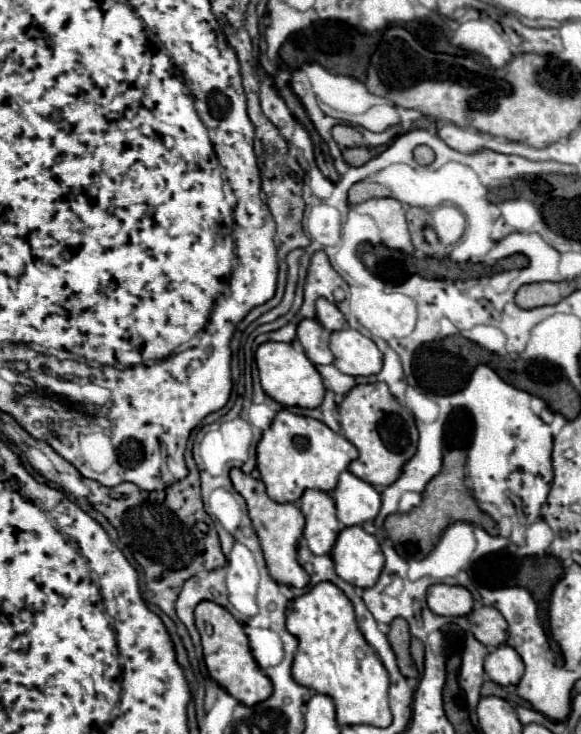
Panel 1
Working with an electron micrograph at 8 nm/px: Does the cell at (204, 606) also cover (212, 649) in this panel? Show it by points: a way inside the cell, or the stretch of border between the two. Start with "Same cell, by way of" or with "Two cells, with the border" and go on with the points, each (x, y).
Same cell, by way of (200, 624), (210, 644)

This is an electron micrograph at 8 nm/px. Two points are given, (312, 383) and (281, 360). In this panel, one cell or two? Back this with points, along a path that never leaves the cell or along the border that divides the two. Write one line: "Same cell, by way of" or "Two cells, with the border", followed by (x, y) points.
Same cell, by way of (303, 385)

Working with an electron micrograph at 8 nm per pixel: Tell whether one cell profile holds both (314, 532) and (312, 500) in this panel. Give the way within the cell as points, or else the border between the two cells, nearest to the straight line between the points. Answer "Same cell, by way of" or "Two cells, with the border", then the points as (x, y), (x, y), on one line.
Same cell, by way of (313, 526), (318, 507)

